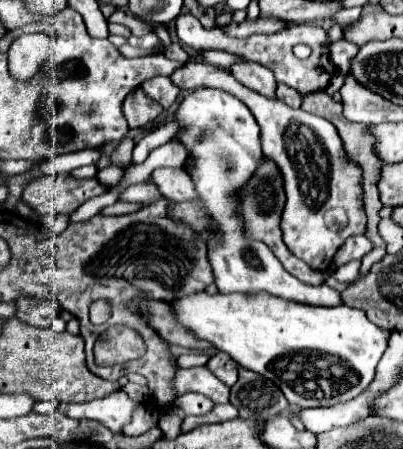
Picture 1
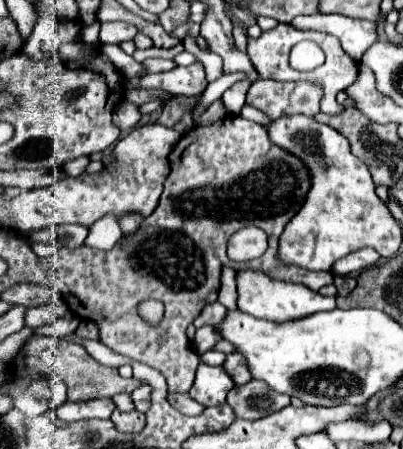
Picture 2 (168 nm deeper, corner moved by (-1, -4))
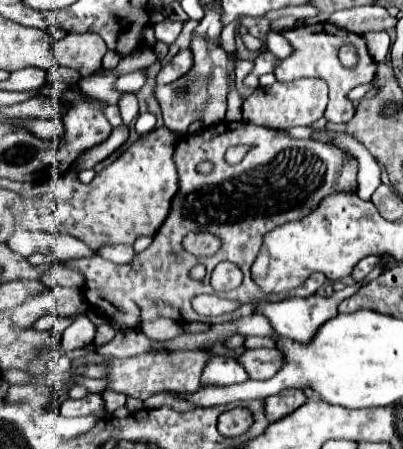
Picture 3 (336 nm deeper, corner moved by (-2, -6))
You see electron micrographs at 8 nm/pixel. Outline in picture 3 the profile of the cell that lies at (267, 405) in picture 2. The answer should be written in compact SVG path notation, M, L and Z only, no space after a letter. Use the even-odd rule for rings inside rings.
M283 390L277 396L265 398L265 412L271 422L277 422L287 414L291 414L293 410L297 410L299 406L303 406L305 402L307 402L307 396L303 390Z

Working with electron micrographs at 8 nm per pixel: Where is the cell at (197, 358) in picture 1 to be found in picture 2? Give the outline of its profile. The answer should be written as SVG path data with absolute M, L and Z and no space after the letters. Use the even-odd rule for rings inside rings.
M210 350L210 352L204 352L202 356L200 356L200 362L202 364L208 364L208 366L220 366L222 362L224 362L224 354L222 352L214 352L214 350Z

